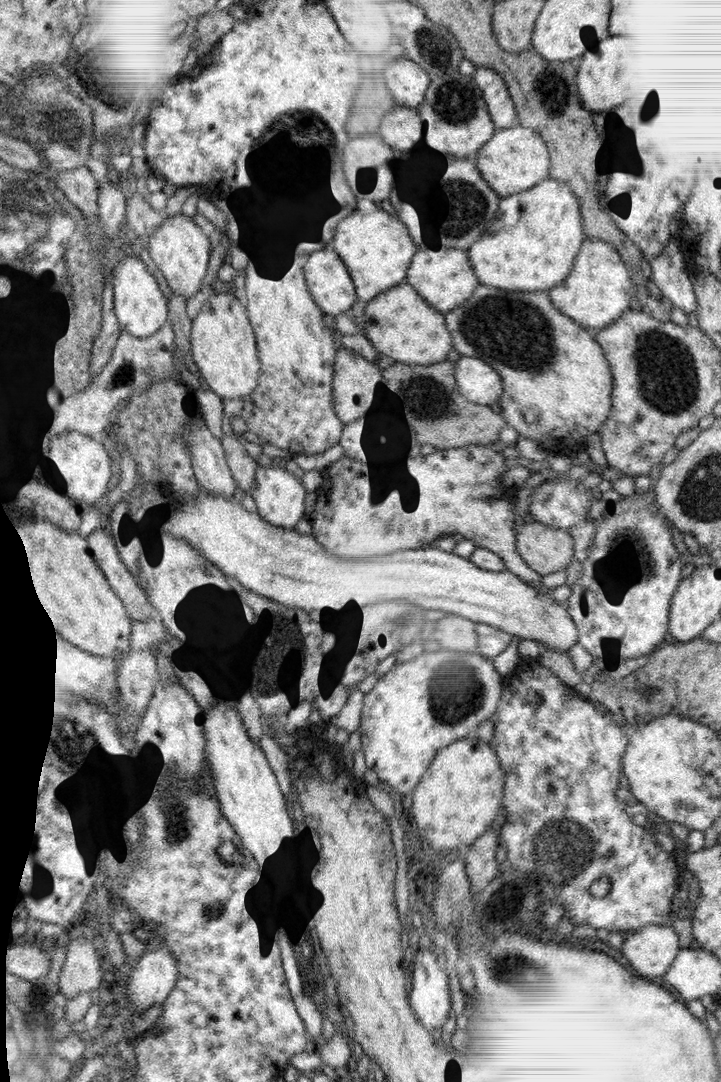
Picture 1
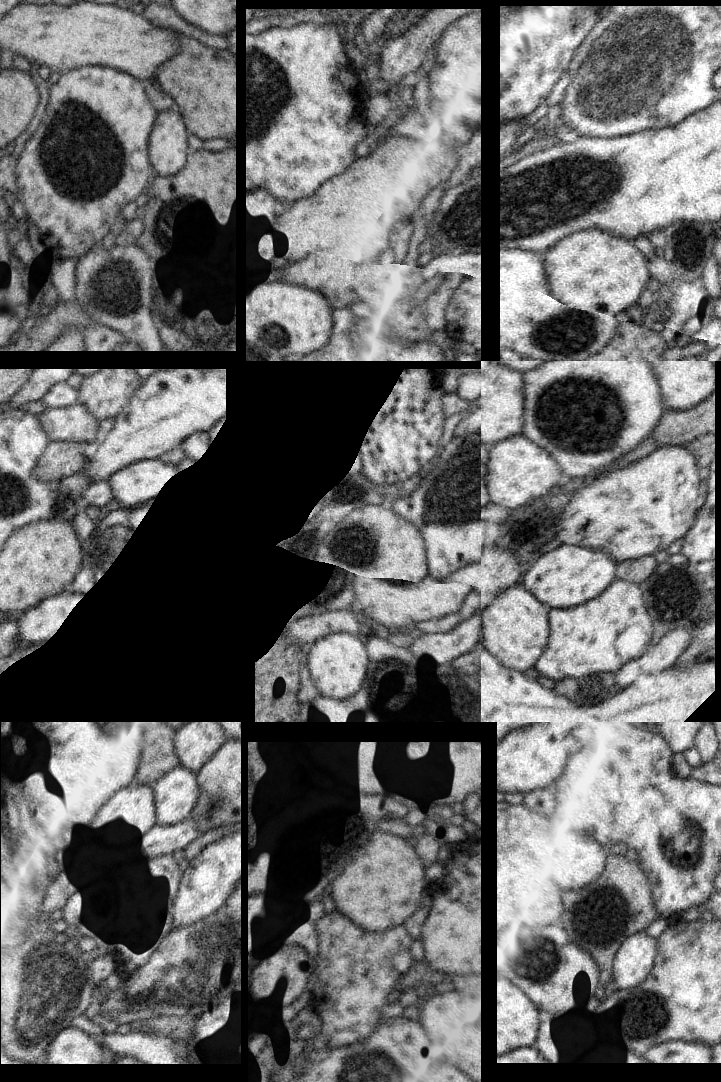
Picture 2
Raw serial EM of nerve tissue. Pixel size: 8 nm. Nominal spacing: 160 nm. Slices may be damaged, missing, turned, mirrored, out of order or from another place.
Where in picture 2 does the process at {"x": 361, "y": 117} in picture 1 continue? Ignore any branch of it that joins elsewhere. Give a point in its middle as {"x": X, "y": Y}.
{"x": 158, "y": 756}

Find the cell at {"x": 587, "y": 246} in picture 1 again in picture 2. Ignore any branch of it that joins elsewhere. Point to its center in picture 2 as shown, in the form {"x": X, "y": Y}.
{"x": 686, "y": 374}

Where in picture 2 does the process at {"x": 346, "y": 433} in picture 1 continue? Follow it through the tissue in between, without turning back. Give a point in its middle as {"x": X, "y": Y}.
{"x": 572, "y": 858}

